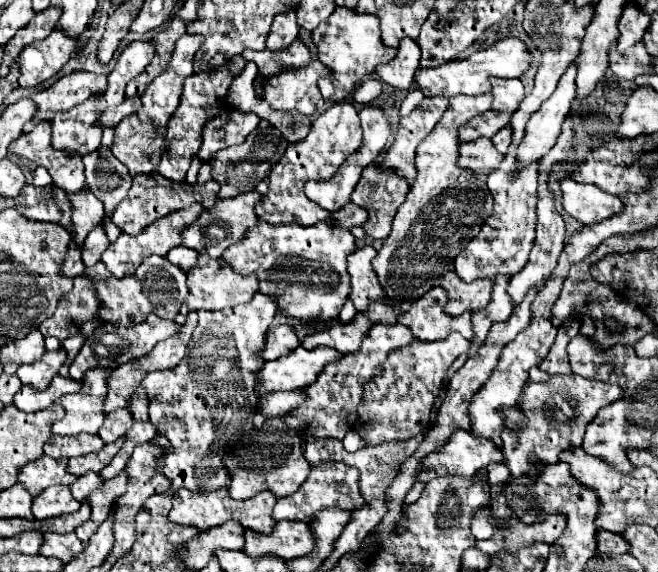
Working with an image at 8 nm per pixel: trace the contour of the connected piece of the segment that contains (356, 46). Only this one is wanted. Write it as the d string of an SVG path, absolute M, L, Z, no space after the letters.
M337 7L327 21L323 21L313 33L311 39L317 47L317 59L329 67L329 75L319 79L321 95L327 103L345 101L351 91L373 73L379 63L387 63L395 57L395 49L385 47L381 41L379 19L375 15L357 15L351 9Z

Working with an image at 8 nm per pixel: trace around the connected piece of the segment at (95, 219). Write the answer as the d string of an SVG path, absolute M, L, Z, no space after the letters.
M85 185L83 191L69 193L67 199L71 199L73 207L73 227L75 227L77 245L83 245L89 231L97 227L103 219L103 203L95 195L91 195L91 191L87 191Z

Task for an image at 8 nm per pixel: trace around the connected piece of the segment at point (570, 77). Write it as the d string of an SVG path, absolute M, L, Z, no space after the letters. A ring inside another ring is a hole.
M573 63L561 77L555 93L527 121L527 135L517 147L517 159L521 165L541 161L541 157L555 145L563 119L569 113L571 99L575 97L575 73L577 67Z

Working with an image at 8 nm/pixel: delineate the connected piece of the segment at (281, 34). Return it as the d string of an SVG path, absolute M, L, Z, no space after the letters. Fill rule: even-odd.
M295 11L279 13L271 25L271 33L267 37L267 49L271 51L287 49L297 39L297 35L299 35L299 25L295 19Z

